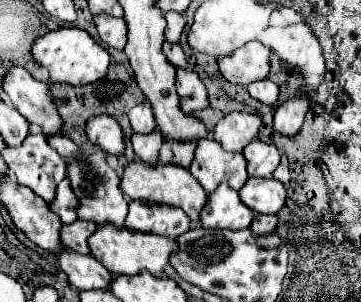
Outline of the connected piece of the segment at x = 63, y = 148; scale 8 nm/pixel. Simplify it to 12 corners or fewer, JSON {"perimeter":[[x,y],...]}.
{"perimeter":[[47,136],[49,146],[65,160],[79,152],[67,136]]}

